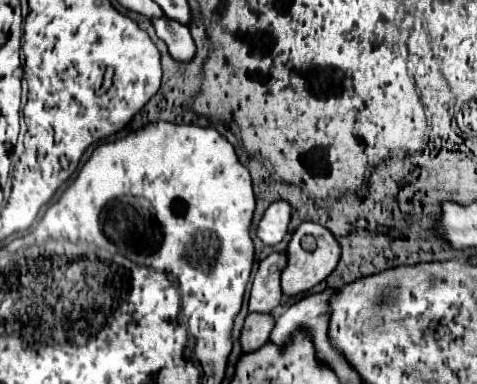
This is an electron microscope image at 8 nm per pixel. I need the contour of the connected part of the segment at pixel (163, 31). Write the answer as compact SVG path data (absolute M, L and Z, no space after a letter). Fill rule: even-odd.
M166 14L162 18L152 18L152 24L156 28L158 38L166 42L172 58L180 62L188 62L194 56L196 46L186 24L178 24L172 18L166 18Z

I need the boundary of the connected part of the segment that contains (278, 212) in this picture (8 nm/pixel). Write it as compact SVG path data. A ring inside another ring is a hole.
M272 202L266 208L266 212L256 228L256 236L262 240L262 244L274 246L284 238L284 234L288 230L288 222L290 222L290 204Z

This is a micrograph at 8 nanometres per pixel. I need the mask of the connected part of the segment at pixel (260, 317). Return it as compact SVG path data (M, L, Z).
M248 314L248 318L244 320L244 328L240 332L242 354L254 352L262 344L266 344L272 328L274 328L274 318L270 314Z

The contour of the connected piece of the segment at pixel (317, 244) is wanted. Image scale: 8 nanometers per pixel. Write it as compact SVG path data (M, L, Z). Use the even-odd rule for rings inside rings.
M304 222L292 234L292 240L286 248L286 256L288 256L288 262L286 262L286 268L282 272L282 292L284 292L286 298L294 298L294 296L300 296L300 294L308 292L310 288L314 288L322 280L326 280L326 276L336 268L336 264L340 260L340 246L334 240L334 236L330 234L330 230L326 230L324 226ZM306 236L314 238L314 248L312 250L304 248L304 238Z

